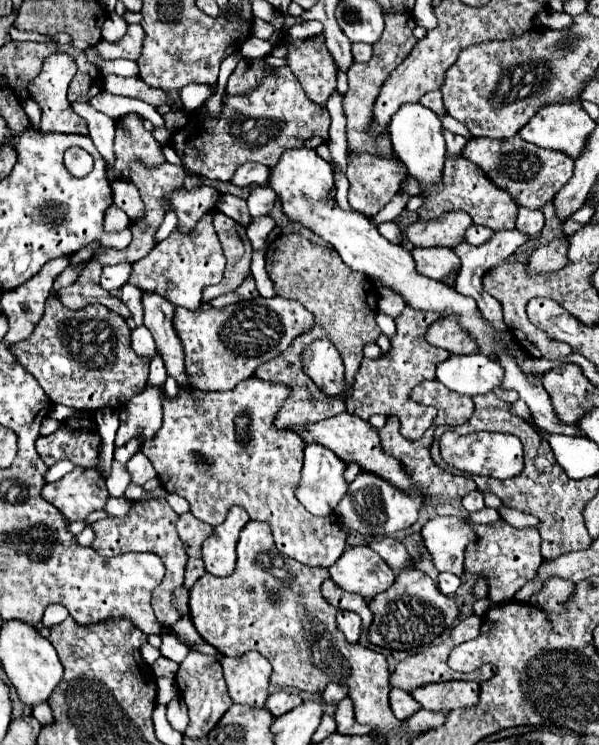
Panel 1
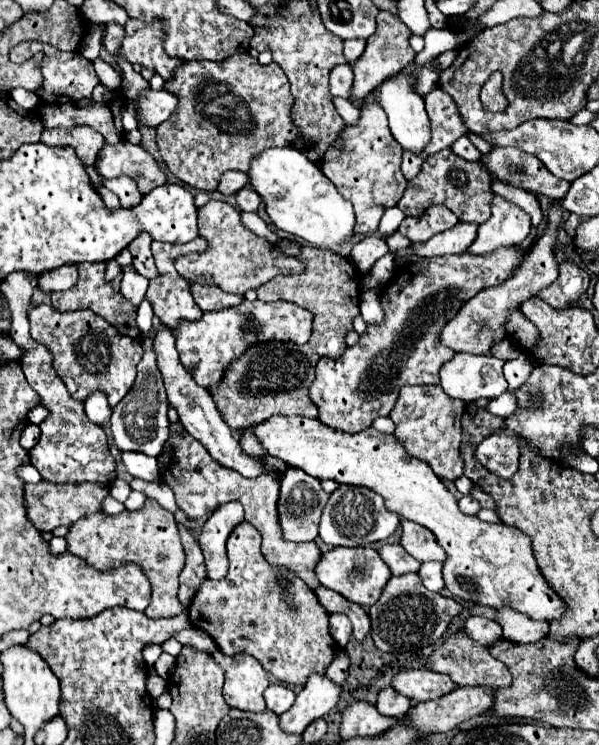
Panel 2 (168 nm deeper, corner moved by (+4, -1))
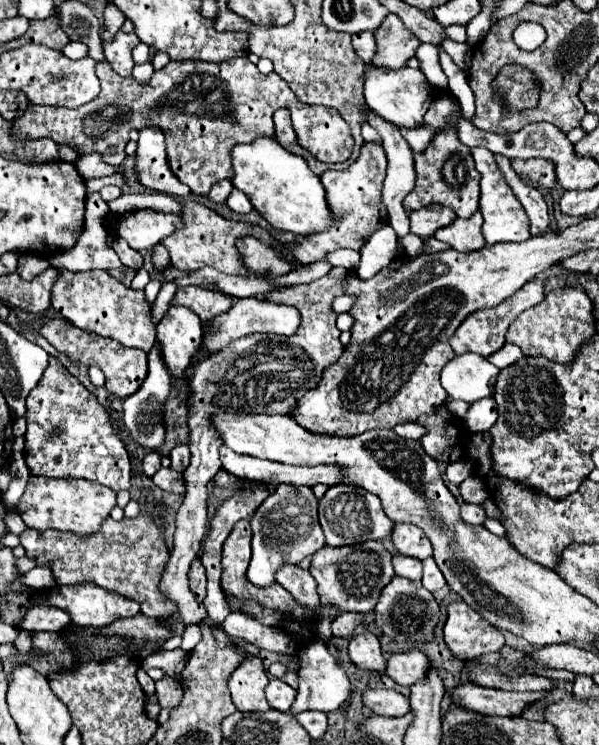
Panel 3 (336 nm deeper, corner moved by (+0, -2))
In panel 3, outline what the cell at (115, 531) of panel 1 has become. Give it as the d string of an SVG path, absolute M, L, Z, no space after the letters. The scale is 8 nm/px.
M141 513L135 519L123 517L115 521L107 517L99 531L93 535L73 535L61 531L35 531L27 529L21 535L21 545L27 551L27 557L35 557L37 565L51 563L57 585L75 585L75 583L95 583L103 589L117 591L129 599L141 603L141 613L153 619L165 619L177 611L177 603L165 597L159 589L161 575L169 561L169 549L165 543L163 529L157 525L157 519L149 513Z

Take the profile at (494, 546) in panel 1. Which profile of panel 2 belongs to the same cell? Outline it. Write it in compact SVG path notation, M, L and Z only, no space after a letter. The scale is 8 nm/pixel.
M271 416L251 426L251 432L269 456L281 458L291 468L299 468L317 480L365 486L383 496L389 512L429 528L447 554L443 562L443 580L453 596L493 610L507 606L531 620L543 622L557 620L565 614L565 602L547 584L535 564L529 538L503 522L487 524L477 516L463 514L455 504L455 496L433 474L431 466L411 456L393 434L387 436L375 428L367 428L359 434L345 434L319 420L301 416Z

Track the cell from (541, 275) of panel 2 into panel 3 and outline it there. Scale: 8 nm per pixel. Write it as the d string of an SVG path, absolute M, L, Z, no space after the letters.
M531 279L529 283L525 283L525 287L521 287L521 291L517 291L515 295L511 295L509 299L505 299L505 303L499 303L497 307L489 307L485 311L475 311L473 315L469 315L461 327L457 327L457 331L451 337L451 347L457 355L463 355L467 351L489 357L491 353L499 351L505 345L505 335L509 331L509 325L529 307L541 303L545 299L545 281L541 279Z

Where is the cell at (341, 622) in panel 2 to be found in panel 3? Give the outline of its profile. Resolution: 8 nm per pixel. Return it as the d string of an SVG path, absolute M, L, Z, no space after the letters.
M341 613L333 623L331 623L331 631L333 631L333 637L345 637L349 639L357 627L363 623L363 615L357 615L357 613Z

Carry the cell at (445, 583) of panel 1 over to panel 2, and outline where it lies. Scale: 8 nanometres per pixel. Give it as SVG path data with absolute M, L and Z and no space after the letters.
M425 562L425 564L421 564L419 578L421 578L423 586L427 590L431 590L431 592L441 592L445 588L443 578L441 578L441 564L439 562Z

